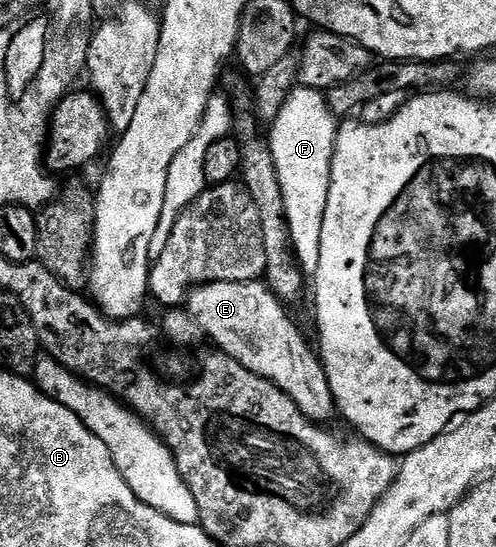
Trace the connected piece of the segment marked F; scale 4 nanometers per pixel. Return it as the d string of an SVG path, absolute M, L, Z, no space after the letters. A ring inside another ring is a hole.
M295 88L289 93L279 116L268 127L267 141L271 156L275 156L279 188L283 190L289 239L298 264L309 276L316 274L319 268L321 216L327 212L333 145L338 129L338 119L329 110L326 95L320 90L304 88Z

